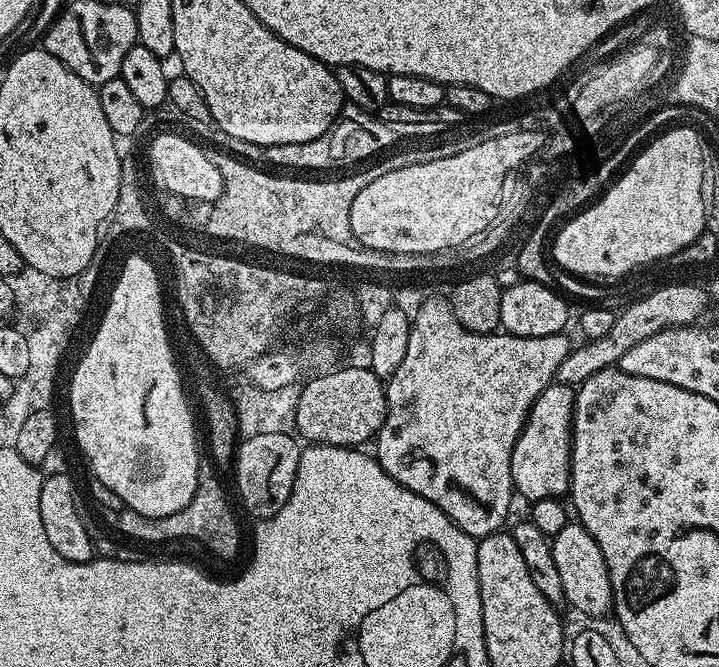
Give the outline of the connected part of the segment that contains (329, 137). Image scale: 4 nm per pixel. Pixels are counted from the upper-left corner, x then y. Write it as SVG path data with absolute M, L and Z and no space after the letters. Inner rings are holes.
M337 119L335 124L318 134L310 142L298 142L297 144L272 144L263 149L262 155L272 164L285 164L285 169L309 168L309 173L324 174L327 168L344 168L347 164L359 165L361 162L368 162L377 154L385 151L384 143L391 138L393 129L387 124L368 120L344 120ZM376 152L376 153L375 153ZM359 160L362 160L359 162Z

